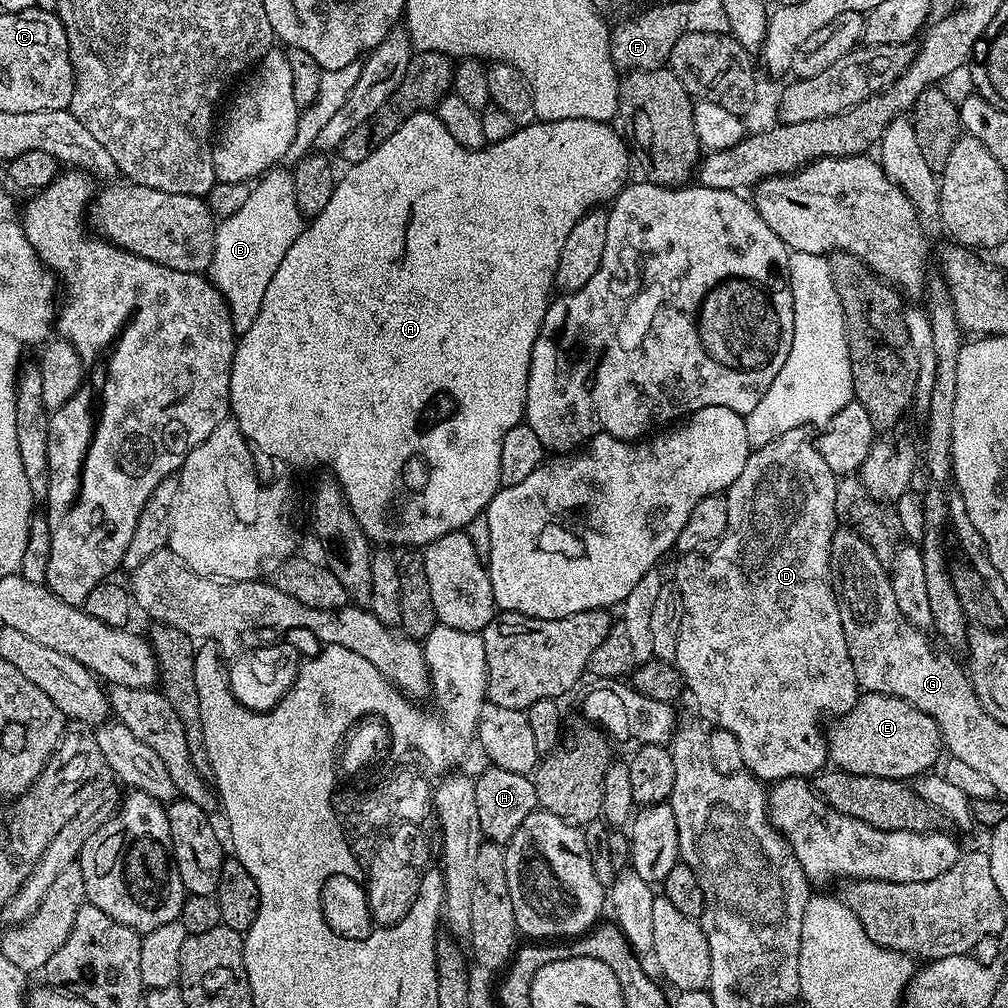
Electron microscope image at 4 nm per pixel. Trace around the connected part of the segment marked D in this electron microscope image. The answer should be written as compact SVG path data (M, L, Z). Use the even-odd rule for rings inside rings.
M808 428L786 430L766 446L749 451L742 474L728 487L728 528L724 535L707 551L690 552L679 557L674 583L681 592L682 622L678 634L677 658L674 661L683 687L692 691L700 712L709 720L709 725L725 728L738 738L742 750L744 767L761 782L785 780L790 776L811 777L819 773L829 763L828 737L820 732L824 716L839 718L844 716L858 699L858 685L854 666L850 662L850 650L846 650L846 634L842 630L842 618L838 614L836 591L832 589L832 567L830 566L830 546L838 527L836 510L836 481L838 479L826 466L826 458L816 449L816 442Z

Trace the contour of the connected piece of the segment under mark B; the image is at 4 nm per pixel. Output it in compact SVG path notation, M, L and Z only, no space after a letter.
M269 170L259 177L245 205L223 217L216 226L214 258L207 275L228 304L232 329L238 334L254 326L254 318L262 310L266 286L270 286L270 278L274 278L282 258L286 258L286 250L294 246L294 238L298 238L302 227L293 173L276 171L280 170Z

